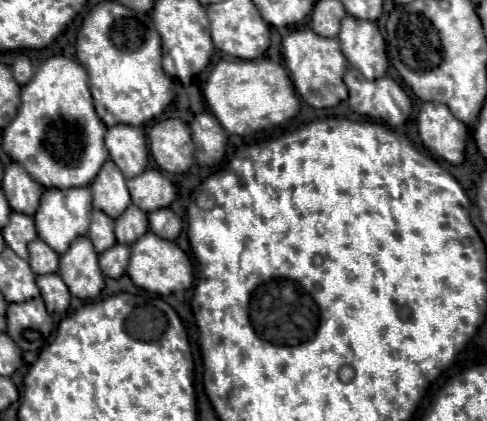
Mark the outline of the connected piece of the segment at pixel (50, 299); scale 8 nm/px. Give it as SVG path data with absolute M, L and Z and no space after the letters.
M58 274L36 276L36 284L44 298L48 312L66 312L70 306L70 292Z

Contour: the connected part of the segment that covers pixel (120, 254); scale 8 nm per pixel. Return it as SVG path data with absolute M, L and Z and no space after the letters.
M114 244L112 248L104 250L100 254L102 272L110 278L120 278L128 266L128 256L130 256L130 246L126 244Z

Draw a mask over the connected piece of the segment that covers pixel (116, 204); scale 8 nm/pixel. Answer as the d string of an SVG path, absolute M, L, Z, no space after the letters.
M112 160L104 162L100 174L90 184L90 190L94 198L94 208L102 210L110 218L120 216L120 212L124 212L124 208L128 208L130 204L126 178Z

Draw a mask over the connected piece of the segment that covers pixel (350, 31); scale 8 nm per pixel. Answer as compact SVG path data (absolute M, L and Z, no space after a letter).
M346 16L342 20L338 42L348 64L360 70L368 80L376 80L386 74L386 44L374 22Z

